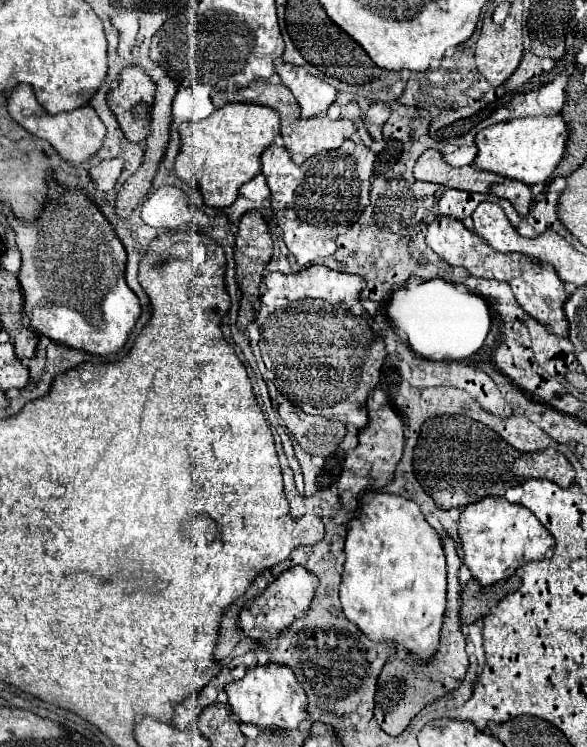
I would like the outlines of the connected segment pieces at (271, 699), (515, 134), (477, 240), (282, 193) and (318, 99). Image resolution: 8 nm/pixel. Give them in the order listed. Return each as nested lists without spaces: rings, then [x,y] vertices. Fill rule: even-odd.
[[[268,663],[248,669],[240,681],[232,681],[230,685],[226,685],[224,691],[228,695],[228,709],[238,717],[238,721],[252,723],[264,731],[270,727],[286,731],[296,729],[298,723],[308,717],[308,697],[286,665]]]
[[[560,115],[556,117],[520,117],[504,123],[490,125],[476,135],[478,155],[474,167],[482,171],[492,171],[502,177],[522,181],[526,185],[546,183],[556,169],[562,153],[566,149],[566,123]]]
[[[454,217],[434,219],[428,227],[426,243],[432,251],[436,251],[440,257],[444,257],[450,265],[464,267],[474,277],[496,279],[496,281],[508,283],[514,291],[518,305],[524,309],[524,313],[534,317],[540,325],[548,327],[554,335],[568,337],[568,321],[566,321],[566,315],[562,309],[564,301],[568,299],[568,293],[564,291],[564,283],[556,275],[554,267],[550,267],[546,263],[538,263],[538,261],[534,261],[522,253],[498,253],[498,251],[494,251],[486,241],[482,241],[482,237],[478,237],[476,233],[470,233],[462,225],[462,221],[458,221]]]
[[[346,141],[336,151],[320,153],[312,157],[304,165],[294,165],[294,161],[290,159],[284,147],[270,145],[262,153],[262,175],[266,177],[266,183],[270,189],[270,203],[274,209],[274,217],[278,227],[282,229],[286,247],[296,257],[298,265],[306,267],[322,257],[332,255],[336,251],[336,237],[344,233],[350,225],[354,225],[354,221],[358,221],[362,209],[370,203],[368,193],[370,193],[370,177],[374,171],[374,159],[376,159],[376,153],[372,153],[368,147],[350,147],[350,141]]]
[[[282,63],[276,65],[276,73],[280,75],[282,85],[288,87],[296,97],[300,105],[300,115],[304,119],[326,111],[336,99],[336,89],[320,77],[310,75],[304,67]]]

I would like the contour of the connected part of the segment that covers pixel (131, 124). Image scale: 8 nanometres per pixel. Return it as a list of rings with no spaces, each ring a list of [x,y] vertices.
[[[126,67],[118,87],[108,93],[108,105],[130,143],[142,143],[150,133],[150,113],[156,85],[140,67]]]

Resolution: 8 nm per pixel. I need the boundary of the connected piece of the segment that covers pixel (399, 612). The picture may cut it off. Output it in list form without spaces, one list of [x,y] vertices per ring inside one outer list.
[[[366,491],[362,495],[360,515],[348,523],[346,561],[340,585],[340,605],[348,621],[358,625],[370,641],[402,645],[420,663],[428,663],[438,651],[440,627],[446,609],[446,557],[434,527],[424,519],[420,507],[392,493]]]

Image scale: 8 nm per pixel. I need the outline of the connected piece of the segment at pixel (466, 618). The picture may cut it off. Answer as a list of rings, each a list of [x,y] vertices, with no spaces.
[[[470,579],[468,585],[462,589],[460,621],[464,625],[476,623],[486,613],[490,613],[490,609],[494,609],[494,605],[498,605],[498,601],[502,601],[510,591],[512,591],[510,579],[500,581],[500,583],[492,585],[492,587],[482,587],[474,579]]]

